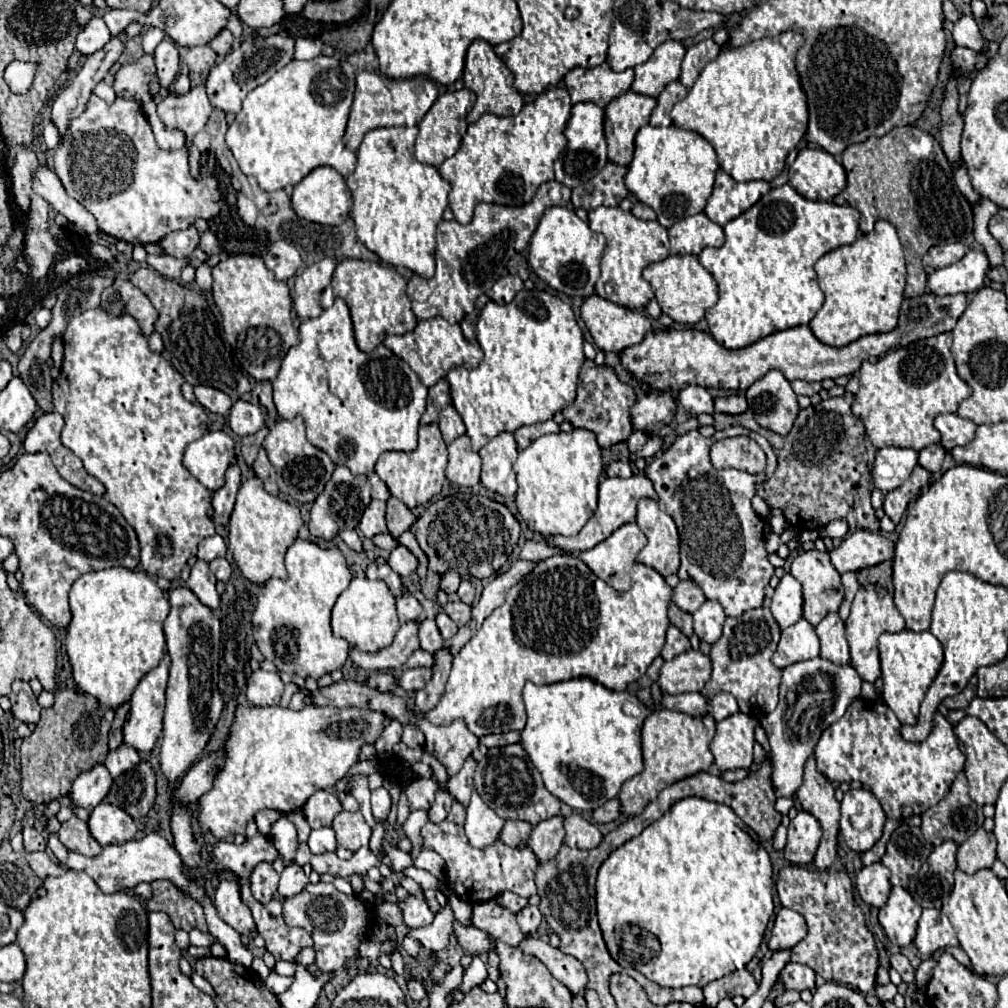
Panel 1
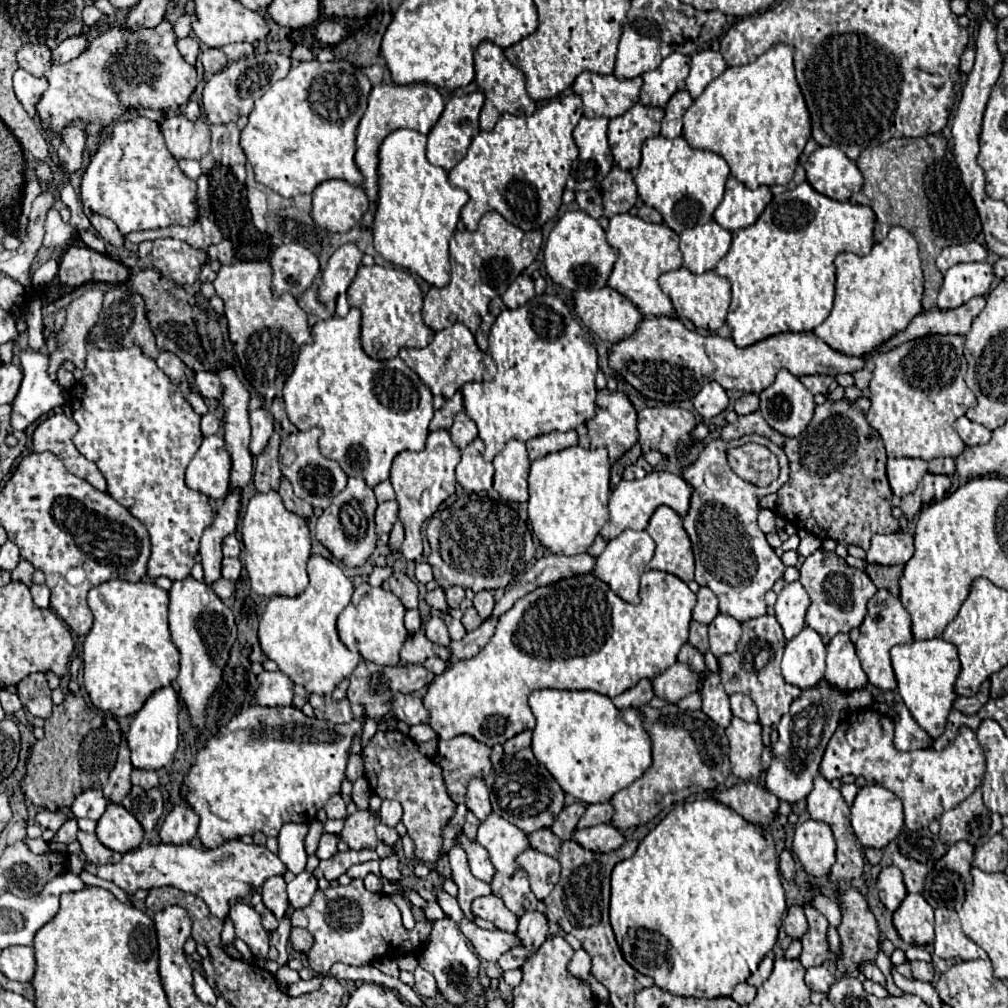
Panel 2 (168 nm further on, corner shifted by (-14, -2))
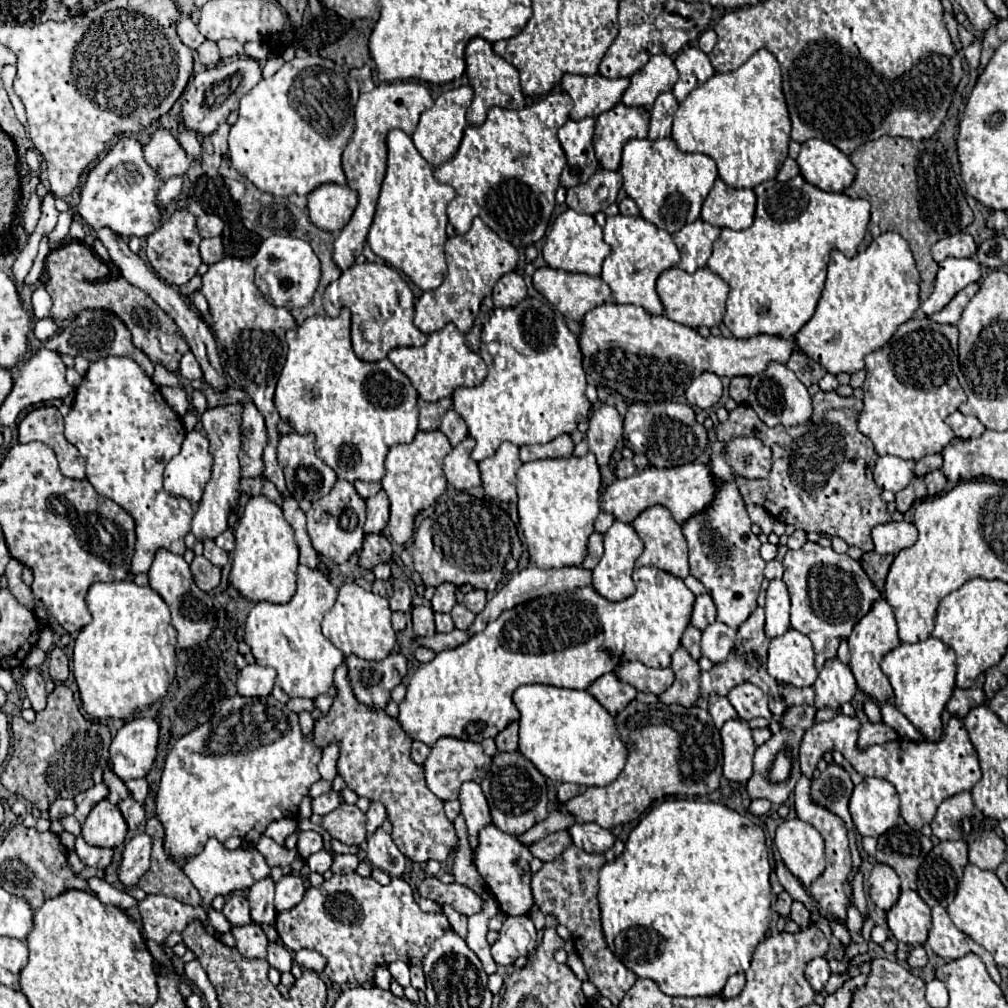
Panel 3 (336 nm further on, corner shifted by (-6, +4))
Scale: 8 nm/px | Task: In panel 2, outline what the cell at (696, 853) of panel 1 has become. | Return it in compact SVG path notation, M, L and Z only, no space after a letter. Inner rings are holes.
M695 799L683 805L677 805L663 821L659 821L657 827L651 829L645 835L645 839L639 843L635 855L619 861L611 873L611 905L609 905L611 927L615 931L615 937L619 941L625 961L631 967L635 967L639 973L651 977L659 989L669 991L671 995L677 995L677 997L705 997L705 999L729 997L737 983L747 981L747 977L757 970L759 961L773 949L777 941L777 931L781 927L781 917L787 911L774 841L771 839L769 843L763 833L765 831L759 825L745 821L739 813L735 813L733 809L713 799Z

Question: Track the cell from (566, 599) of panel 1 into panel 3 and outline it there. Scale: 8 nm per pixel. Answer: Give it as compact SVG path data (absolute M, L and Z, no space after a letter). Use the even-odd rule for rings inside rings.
M641 567L641 569L635 569L635 587L637 591L623 599L623 601L607 601L605 597L601 597L593 587L583 587L583 589L573 589L571 593L561 593L561 595L547 595L547 597L539 597L535 601L527 601L523 605L517 605L509 611L503 611L499 615L499 619L491 621L485 631L473 635L467 643L455 647L455 649L445 649L441 653L437 653L437 657L425 665L419 665L419 669L415 671L409 687L407 687L407 697L405 701L399 705L399 723L401 727L405 729L405 733L411 737L411 739L419 739L423 743L427 743L429 747L433 747L433 743L439 739L439 737L457 737L457 739L467 739L467 741L477 741L481 743L483 739L487 737L497 737L509 723L513 721L519 721L519 709L515 707L513 703L513 693L517 687L525 685L525 683L545 683L545 685L553 685L553 687L569 687L569 689L587 689L591 683L595 683L599 677L607 675L607 673L613 673L615 667L617 667L617 661L641 661L643 665L647 667L669 667L671 663L671 655L673 651L681 645L681 635L685 631L685 627L689 625L689 619L691 619L691 607L693 607L693 601L695 601L695 595L685 587L683 579L667 573L667 571L661 571L657 567Z

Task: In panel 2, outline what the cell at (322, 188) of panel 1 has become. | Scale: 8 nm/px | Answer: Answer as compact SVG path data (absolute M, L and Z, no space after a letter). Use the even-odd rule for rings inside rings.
M341 179L323 181L313 191L313 221L329 231L343 233L359 225L369 199L361 187Z

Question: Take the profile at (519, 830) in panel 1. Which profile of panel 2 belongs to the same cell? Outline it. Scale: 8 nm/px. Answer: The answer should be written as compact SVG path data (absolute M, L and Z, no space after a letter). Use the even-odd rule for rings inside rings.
M539 829L539 831L531 833L529 841L531 841L531 849L545 853L553 859L559 857L559 851L561 851L561 845L563 845L563 841L551 829Z

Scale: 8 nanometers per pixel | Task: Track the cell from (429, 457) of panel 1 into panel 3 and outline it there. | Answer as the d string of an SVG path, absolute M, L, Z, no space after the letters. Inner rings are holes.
M419 431L411 445L393 445L385 459L385 477L381 479L383 491L391 501L389 533L395 543L409 543L413 537L415 515L431 507L447 489L447 479L443 475L443 457L451 451L449 439L441 431Z

